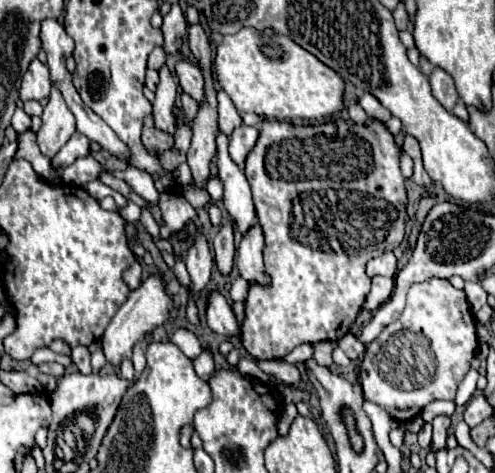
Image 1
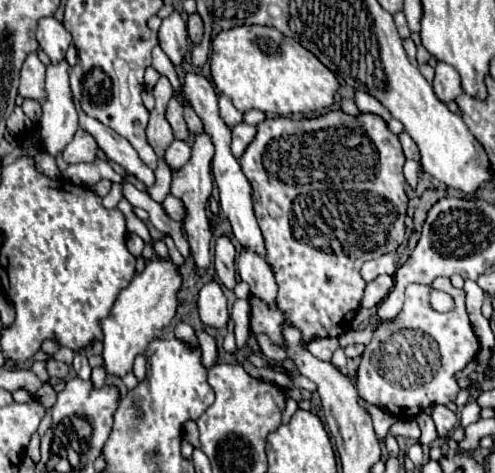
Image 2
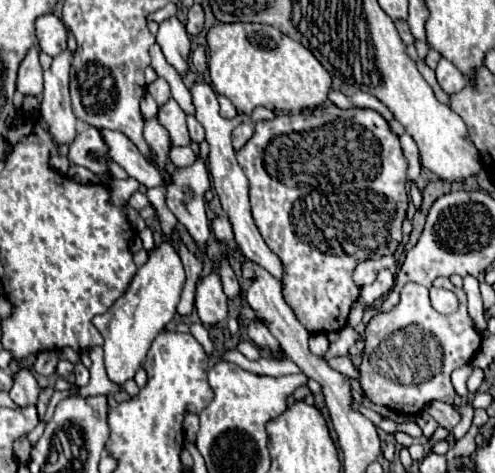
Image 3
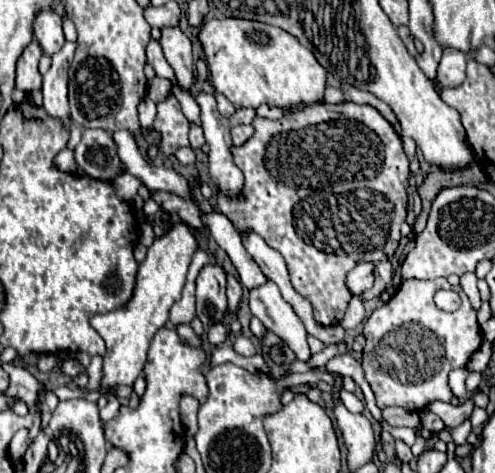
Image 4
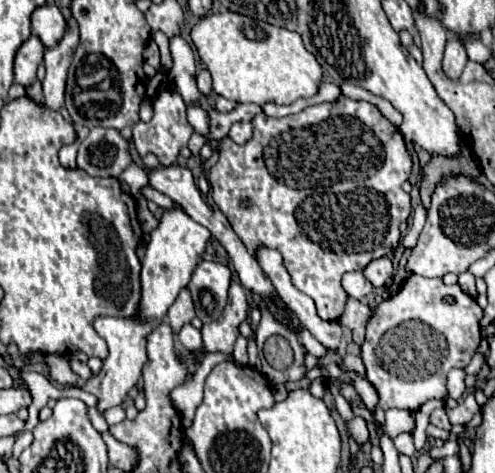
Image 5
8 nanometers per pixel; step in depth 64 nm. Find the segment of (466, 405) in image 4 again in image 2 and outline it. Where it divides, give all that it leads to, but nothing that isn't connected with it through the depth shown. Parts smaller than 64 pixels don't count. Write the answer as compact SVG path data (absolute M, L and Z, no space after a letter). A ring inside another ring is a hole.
M434 404L432 406L432 420L436 424L438 436L448 436L456 428L456 422L458 422L456 414L444 404Z

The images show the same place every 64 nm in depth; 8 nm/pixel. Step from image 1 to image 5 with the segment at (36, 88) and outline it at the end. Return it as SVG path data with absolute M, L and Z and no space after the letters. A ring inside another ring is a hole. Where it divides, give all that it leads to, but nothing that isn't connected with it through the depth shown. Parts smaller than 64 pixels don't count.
M30 34L28 40L18 48L14 60L14 80L22 86L30 86L36 80L36 68L42 62L44 44L36 34Z

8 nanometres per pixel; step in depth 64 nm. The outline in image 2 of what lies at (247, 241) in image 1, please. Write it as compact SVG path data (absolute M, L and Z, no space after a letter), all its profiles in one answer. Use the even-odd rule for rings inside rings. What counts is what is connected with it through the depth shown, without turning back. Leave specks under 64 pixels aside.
M242 250L240 260L238 260L238 274L242 280L246 280L250 284L250 296L262 300L268 308L276 308L276 278L272 276L272 268L268 268L268 264L254 252L246 252Z

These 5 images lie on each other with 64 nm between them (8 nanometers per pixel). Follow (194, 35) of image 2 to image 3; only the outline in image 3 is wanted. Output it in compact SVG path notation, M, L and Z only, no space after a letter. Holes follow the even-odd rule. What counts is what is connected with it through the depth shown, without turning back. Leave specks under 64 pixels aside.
M194 4L190 10L188 10L188 22L186 22L186 30L190 34L198 34L202 32L204 28L204 10L200 4Z

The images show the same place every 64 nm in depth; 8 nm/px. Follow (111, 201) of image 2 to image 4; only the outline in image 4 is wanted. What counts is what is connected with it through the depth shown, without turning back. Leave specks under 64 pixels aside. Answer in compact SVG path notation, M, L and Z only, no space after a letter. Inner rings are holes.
M124 170L120 176L114 178L114 186L116 186L116 193L120 199L130 201L138 193L142 180L132 176L128 170Z

